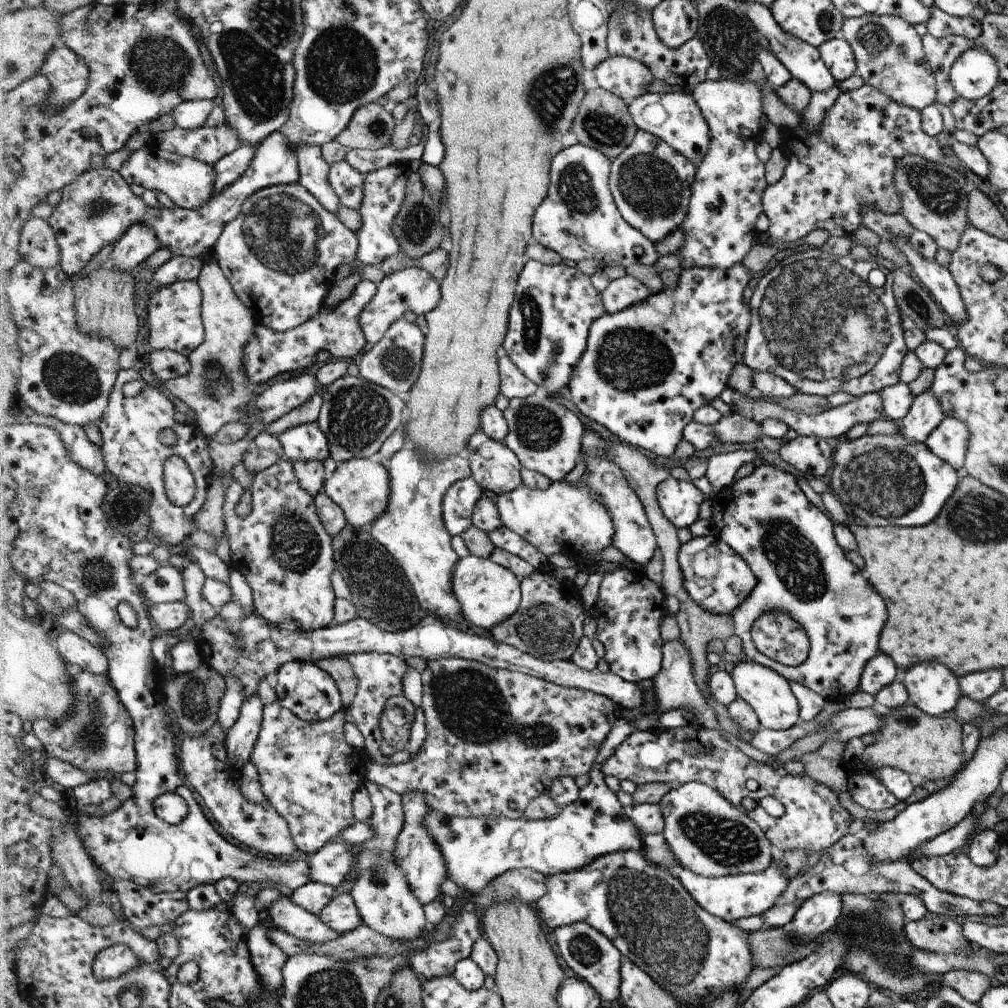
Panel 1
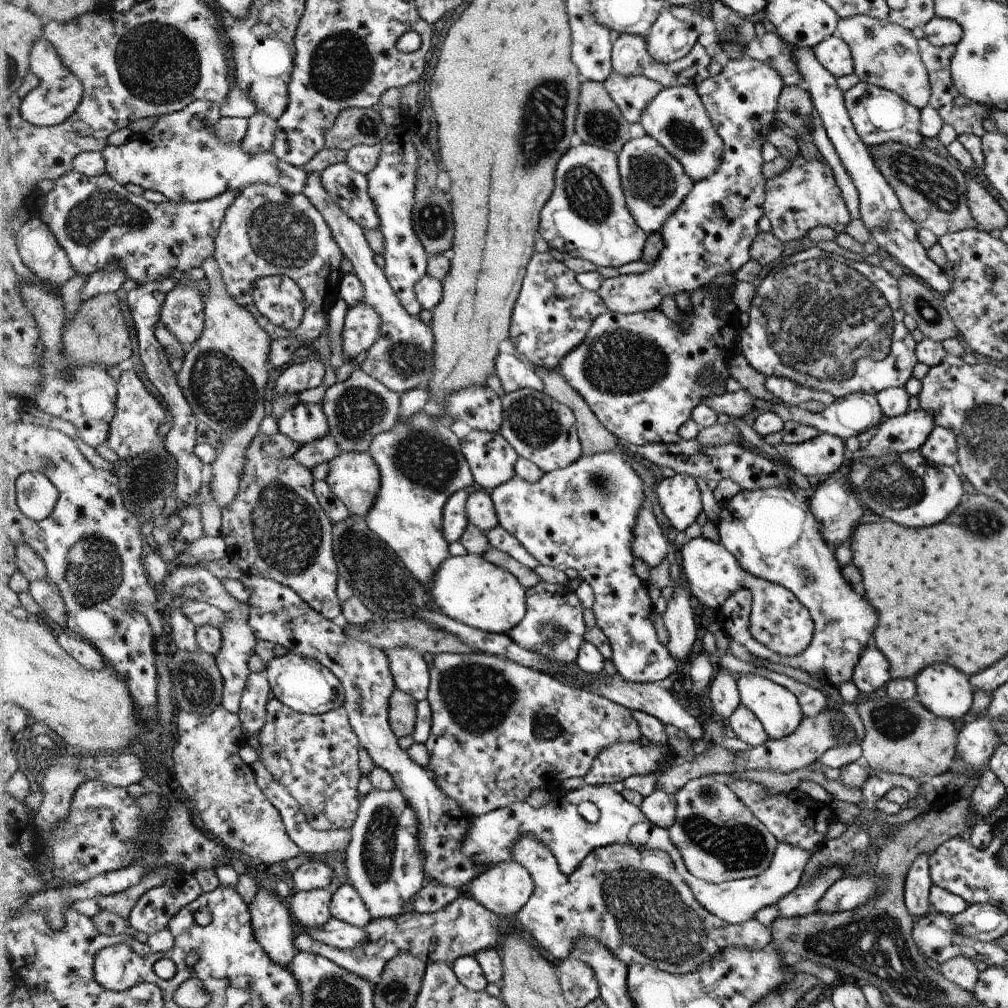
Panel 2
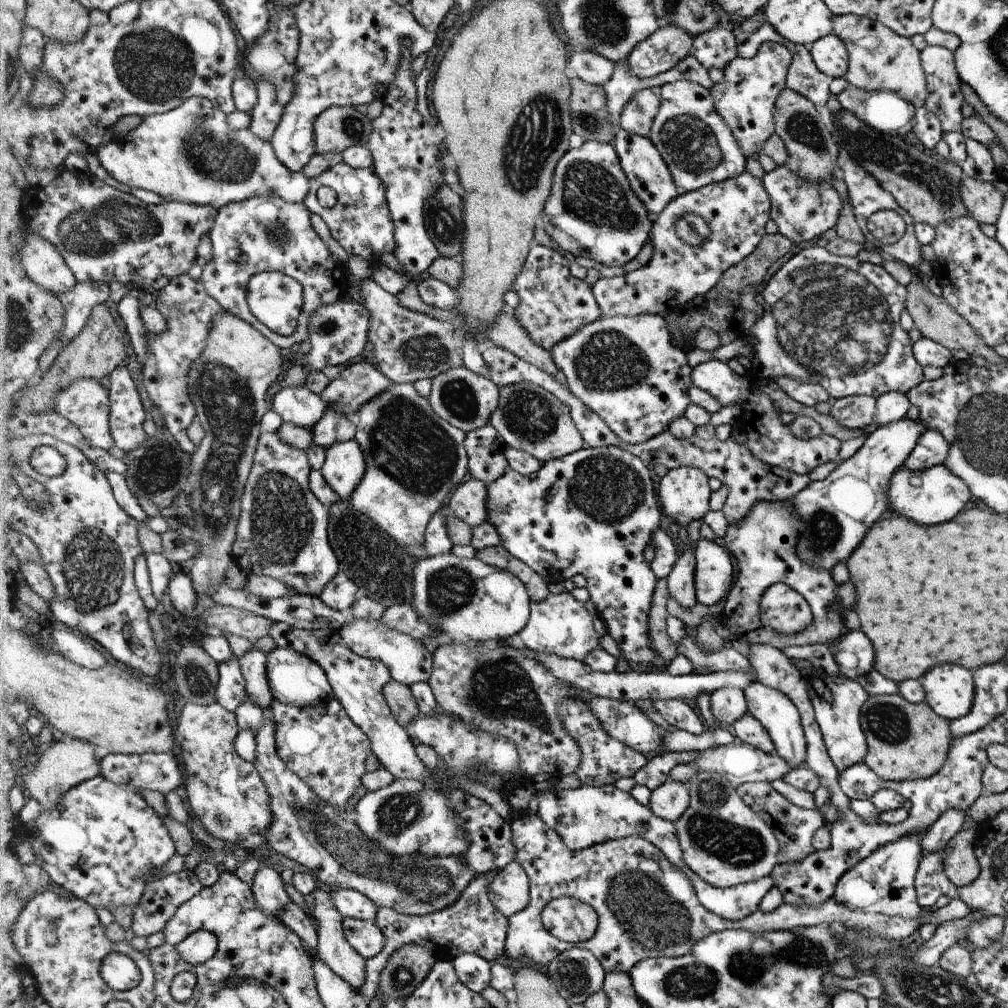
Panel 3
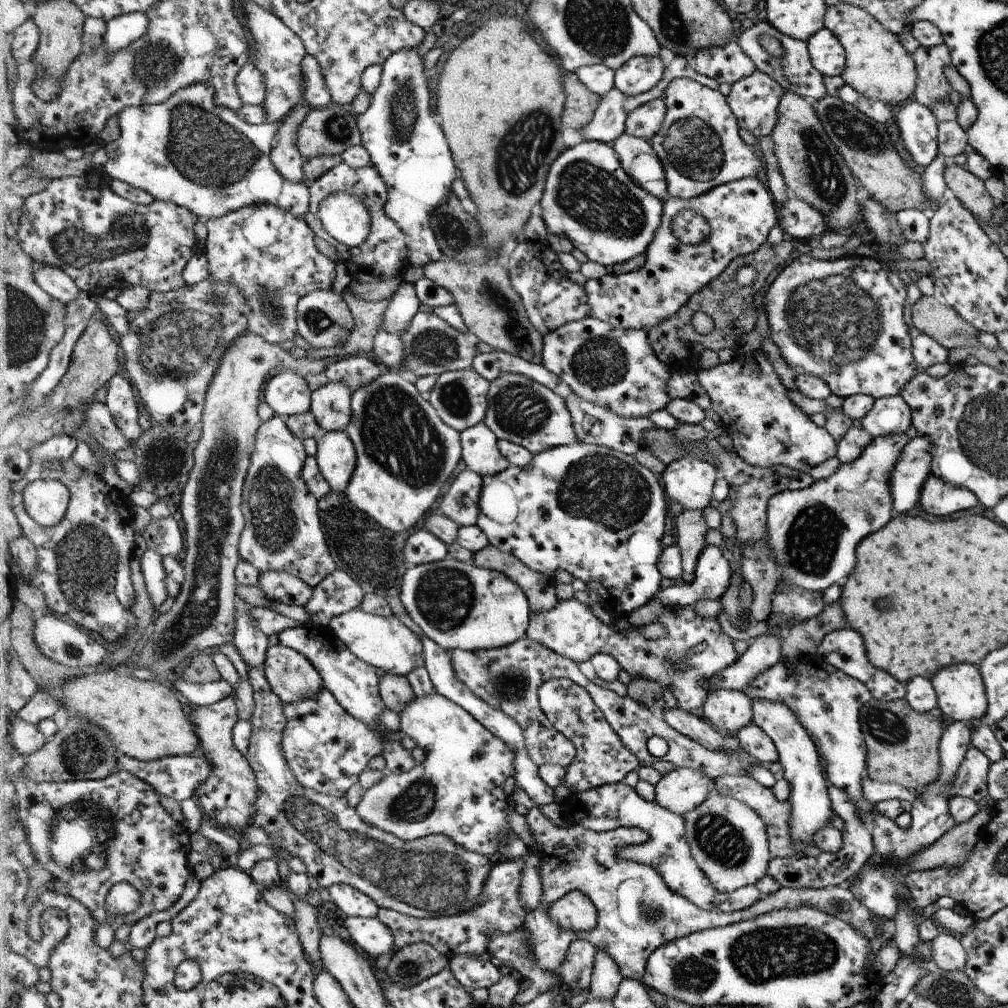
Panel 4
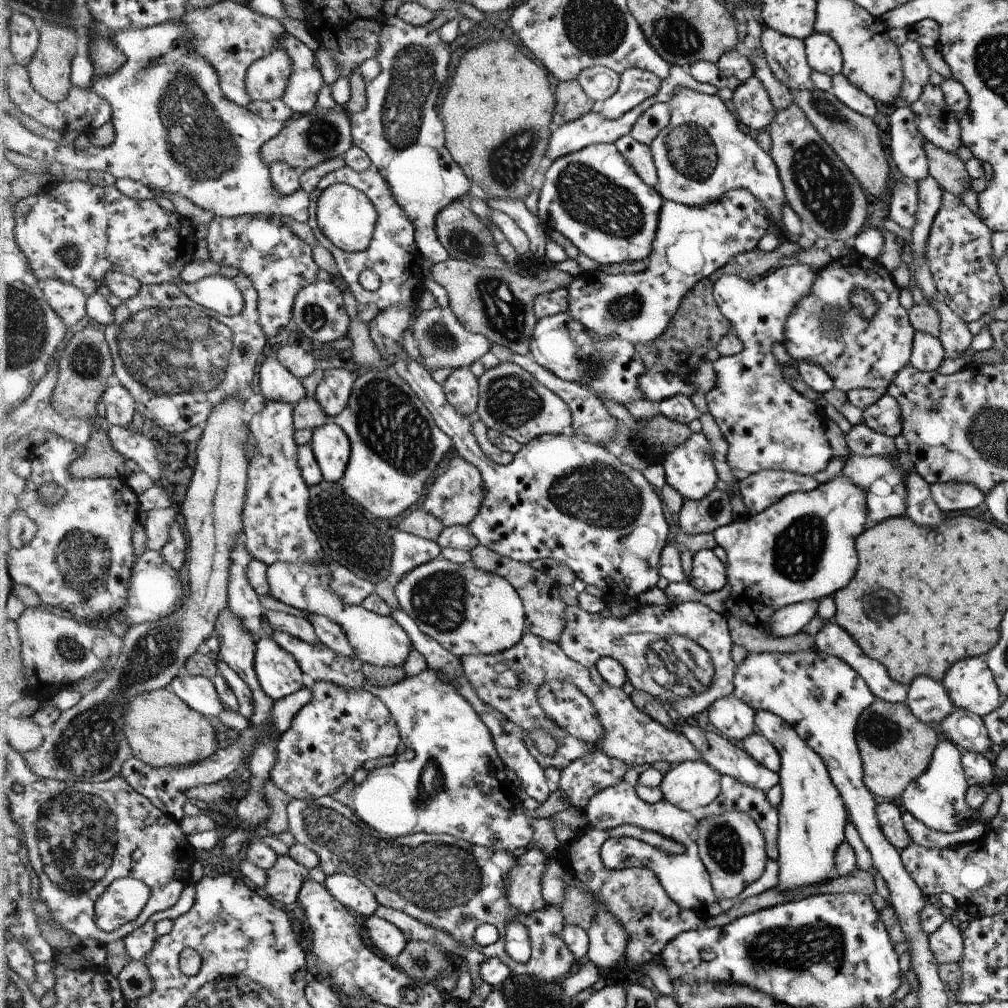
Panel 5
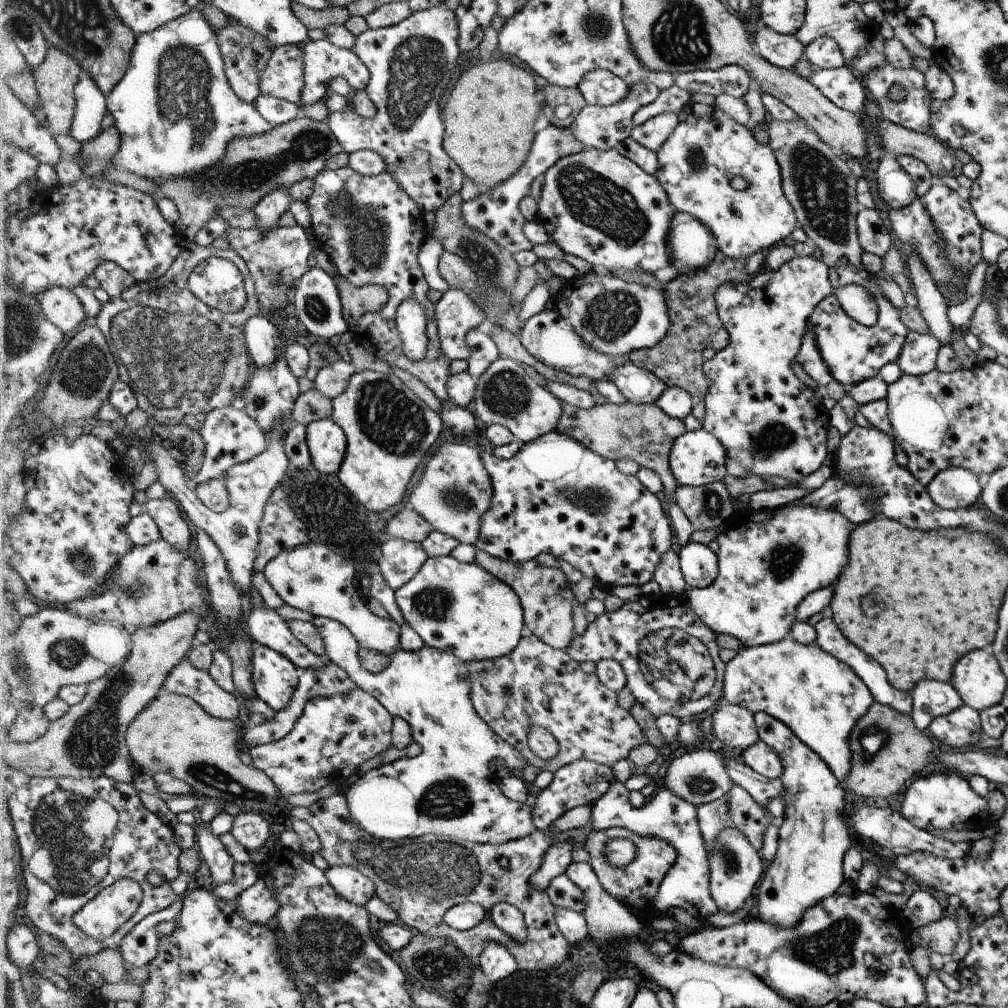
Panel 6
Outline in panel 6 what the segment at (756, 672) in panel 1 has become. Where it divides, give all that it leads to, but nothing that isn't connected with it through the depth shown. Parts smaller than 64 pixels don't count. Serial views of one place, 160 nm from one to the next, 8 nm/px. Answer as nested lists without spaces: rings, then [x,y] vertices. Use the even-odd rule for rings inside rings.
[[[756,713],[754,718],[759,738],[776,751],[783,766],[783,773],[779,779],[783,784],[782,798],[785,813],[778,826],[777,853],[767,872],[764,873],[764,880],[760,882],[755,896],[756,905],[751,915],[776,926],[793,927],[802,921],[803,914],[808,909],[814,908],[820,901],[831,897],[844,882],[843,858],[852,844],[848,835],[847,814],[845,813],[851,796],[835,777],[831,767],[824,762],[823,758],[820,758],[819,754],[816,754],[816,751],[801,740],[791,727],[766,713]]]

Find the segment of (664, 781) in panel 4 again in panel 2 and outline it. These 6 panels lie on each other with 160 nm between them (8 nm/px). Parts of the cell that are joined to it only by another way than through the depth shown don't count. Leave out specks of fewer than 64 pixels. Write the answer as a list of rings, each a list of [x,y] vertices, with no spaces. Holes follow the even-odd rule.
[[[656,789],[650,796],[644,797],[640,804],[646,821],[652,826],[659,826],[664,830],[675,824],[675,796],[666,791]]]

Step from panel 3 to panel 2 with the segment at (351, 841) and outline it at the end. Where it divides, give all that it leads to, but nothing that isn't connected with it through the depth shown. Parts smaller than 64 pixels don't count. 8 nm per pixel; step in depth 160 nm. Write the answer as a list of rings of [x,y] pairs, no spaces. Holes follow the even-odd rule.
[[[424,882],[423,889],[417,894],[414,902],[417,913],[435,913],[451,902],[454,902],[462,894],[459,889],[446,887],[440,883]]]

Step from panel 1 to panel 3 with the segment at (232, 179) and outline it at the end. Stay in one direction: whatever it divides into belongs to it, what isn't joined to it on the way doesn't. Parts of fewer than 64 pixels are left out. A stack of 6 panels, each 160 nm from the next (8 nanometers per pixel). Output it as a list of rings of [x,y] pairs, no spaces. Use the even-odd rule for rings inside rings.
[[[259,81],[258,104],[251,110],[250,129],[261,139],[270,141],[282,120],[286,108],[278,101],[274,83]]]

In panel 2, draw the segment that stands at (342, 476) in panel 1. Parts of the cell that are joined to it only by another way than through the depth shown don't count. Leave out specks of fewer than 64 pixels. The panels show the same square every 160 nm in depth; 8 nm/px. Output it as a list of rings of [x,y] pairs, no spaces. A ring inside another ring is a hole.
[[[340,452],[336,458],[328,462],[329,473],[325,478],[329,489],[340,499],[344,506],[352,513],[365,517],[367,512],[375,505],[379,488],[382,486],[382,473],[379,465],[368,452]]]

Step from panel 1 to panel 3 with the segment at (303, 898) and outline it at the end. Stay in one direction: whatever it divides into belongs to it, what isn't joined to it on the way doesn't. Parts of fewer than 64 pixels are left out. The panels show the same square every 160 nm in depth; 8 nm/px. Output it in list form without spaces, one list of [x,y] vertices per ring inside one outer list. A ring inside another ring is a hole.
[[[317,888],[312,891],[312,896],[314,906],[304,910],[304,912],[309,916],[310,921],[315,924],[317,932],[317,952],[314,955],[320,957],[337,975],[340,975],[340,978],[343,978],[351,987],[361,993],[364,981],[366,981],[367,959],[360,956],[358,951],[355,951],[347,941],[343,931],[344,916],[336,908],[332,893]]]

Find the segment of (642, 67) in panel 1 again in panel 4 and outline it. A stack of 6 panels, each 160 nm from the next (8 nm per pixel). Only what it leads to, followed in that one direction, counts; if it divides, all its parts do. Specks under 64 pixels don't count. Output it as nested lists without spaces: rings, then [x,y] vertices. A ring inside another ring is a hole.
[[[656,99],[639,106],[627,117],[626,132],[649,141],[663,123],[665,112],[663,99]]]

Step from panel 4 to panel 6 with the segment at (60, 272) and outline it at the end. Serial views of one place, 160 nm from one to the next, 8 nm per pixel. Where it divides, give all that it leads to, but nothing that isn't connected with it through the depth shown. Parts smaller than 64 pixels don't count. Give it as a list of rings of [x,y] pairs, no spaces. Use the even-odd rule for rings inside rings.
[[[55,286],[37,296],[47,317],[65,333],[76,330],[89,314],[74,289]]]

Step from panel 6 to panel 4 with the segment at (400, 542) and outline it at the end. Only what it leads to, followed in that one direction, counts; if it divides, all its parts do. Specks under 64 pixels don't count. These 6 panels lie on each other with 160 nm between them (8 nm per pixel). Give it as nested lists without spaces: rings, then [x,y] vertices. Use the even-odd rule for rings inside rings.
[[[416,529],[406,541],[403,555],[409,566],[421,565],[446,558],[449,554],[448,547],[428,529]]]

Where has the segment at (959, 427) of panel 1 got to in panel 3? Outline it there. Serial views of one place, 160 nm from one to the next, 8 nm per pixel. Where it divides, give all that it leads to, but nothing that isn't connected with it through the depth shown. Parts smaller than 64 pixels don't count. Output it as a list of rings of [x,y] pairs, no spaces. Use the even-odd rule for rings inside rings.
[[[927,429],[919,438],[919,444],[906,460],[908,470],[919,471],[942,465],[950,457],[951,445],[937,430]]]

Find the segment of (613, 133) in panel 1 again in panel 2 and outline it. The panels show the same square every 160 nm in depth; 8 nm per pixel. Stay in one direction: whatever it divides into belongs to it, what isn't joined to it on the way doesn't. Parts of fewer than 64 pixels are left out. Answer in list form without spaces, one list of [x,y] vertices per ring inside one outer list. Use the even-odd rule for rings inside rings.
[[[600,81],[584,82],[580,93],[578,118],[576,118],[576,134],[580,136],[583,143],[604,147],[618,154],[623,146],[632,139],[630,124],[631,122],[624,118],[623,111],[620,110],[618,103],[611,97],[603,83]]]

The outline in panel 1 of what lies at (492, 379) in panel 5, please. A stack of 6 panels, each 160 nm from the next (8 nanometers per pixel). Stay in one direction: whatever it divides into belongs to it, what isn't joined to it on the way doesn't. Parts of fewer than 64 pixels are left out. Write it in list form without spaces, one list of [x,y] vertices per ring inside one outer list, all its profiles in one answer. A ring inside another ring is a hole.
[[[538,387],[526,398],[509,400],[503,414],[510,430],[503,442],[514,451],[523,468],[539,472],[554,482],[562,481],[578,464],[586,426],[574,411],[558,404],[547,389]]]

